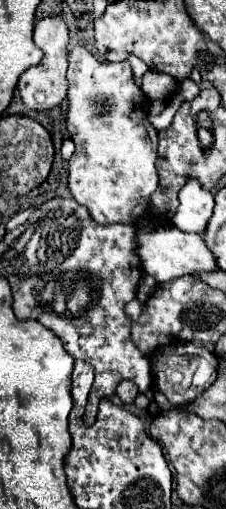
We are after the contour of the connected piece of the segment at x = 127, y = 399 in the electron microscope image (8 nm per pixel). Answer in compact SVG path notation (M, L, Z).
M122 381L116 389L116 395L122 399L122 403L134 403L138 395L138 387L132 381Z

